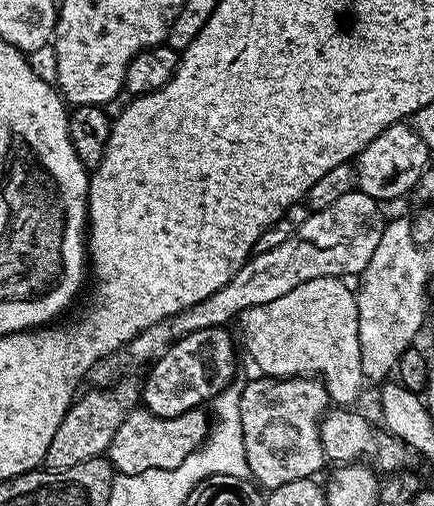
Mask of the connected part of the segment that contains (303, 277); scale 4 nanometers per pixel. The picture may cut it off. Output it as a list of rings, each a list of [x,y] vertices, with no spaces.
[[[355,190],[344,194],[344,198],[332,202],[332,206],[328,206],[324,210],[311,211],[307,215],[306,221],[289,238],[280,242],[280,246],[272,246],[272,250],[254,252],[246,264],[240,266],[240,270],[236,270],[236,274],[232,274],[229,282],[220,290],[216,290],[216,294],[204,298],[204,302],[196,302],[196,306],[186,308],[183,312],[169,316],[166,320],[156,322],[156,326],[148,326],[148,330],[144,330],[136,338],[128,341],[121,352],[107,356],[101,364],[94,368],[92,380],[95,381],[93,383],[98,386],[109,386],[123,374],[134,370],[130,368],[136,367],[137,364],[149,365],[151,361],[166,351],[171,342],[181,340],[182,337],[192,334],[196,330],[229,325],[229,320],[235,319],[234,321],[237,321],[252,306],[264,306],[264,302],[273,302],[274,299],[288,294],[288,290],[296,290],[296,286],[300,286],[304,282],[312,282],[312,278],[324,278],[325,276],[357,277],[364,270],[364,266],[368,266],[368,262],[372,262],[372,253],[375,252],[376,246],[380,242],[380,234],[384,234],[386,229],[388,220],[387,217],[382,217],[382,208],[383,205],[379,201],[373,200],[368,194]]]

